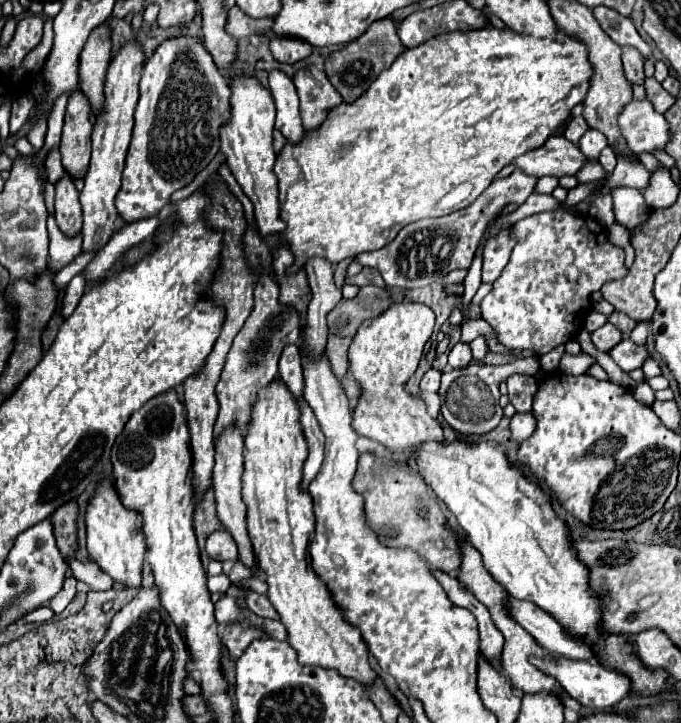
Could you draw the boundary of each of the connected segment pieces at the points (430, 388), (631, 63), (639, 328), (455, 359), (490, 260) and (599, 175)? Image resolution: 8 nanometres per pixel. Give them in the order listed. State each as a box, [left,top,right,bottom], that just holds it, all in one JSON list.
[[420,368,442,392],[622,46,644,84],[630,320,650,344],[448,342,472,368],[482,226,516,282],[576,162,606,183]]

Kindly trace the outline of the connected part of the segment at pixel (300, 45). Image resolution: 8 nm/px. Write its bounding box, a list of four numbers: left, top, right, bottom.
[270,38,312,64]

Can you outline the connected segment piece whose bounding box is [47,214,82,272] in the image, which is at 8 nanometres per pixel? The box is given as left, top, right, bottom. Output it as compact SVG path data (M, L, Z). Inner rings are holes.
M54 214L48 215L47 230L49 235L48 268L52 272L58 272L64 266L68 266L82 252L82 238L80 236L76 236L76 238L64 236L56 224Z

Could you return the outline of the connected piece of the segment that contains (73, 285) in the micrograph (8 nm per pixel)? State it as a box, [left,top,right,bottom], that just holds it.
[60,272,86,319]

